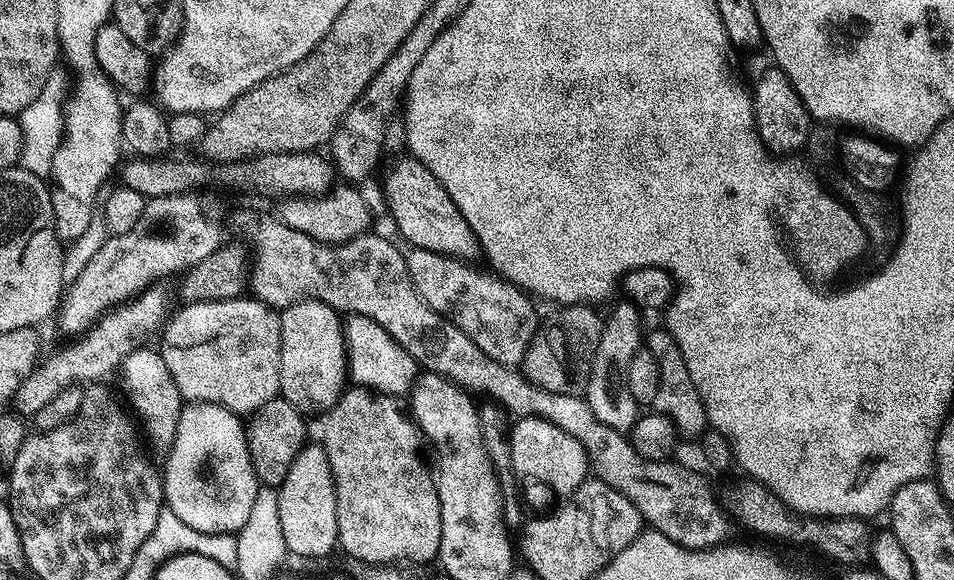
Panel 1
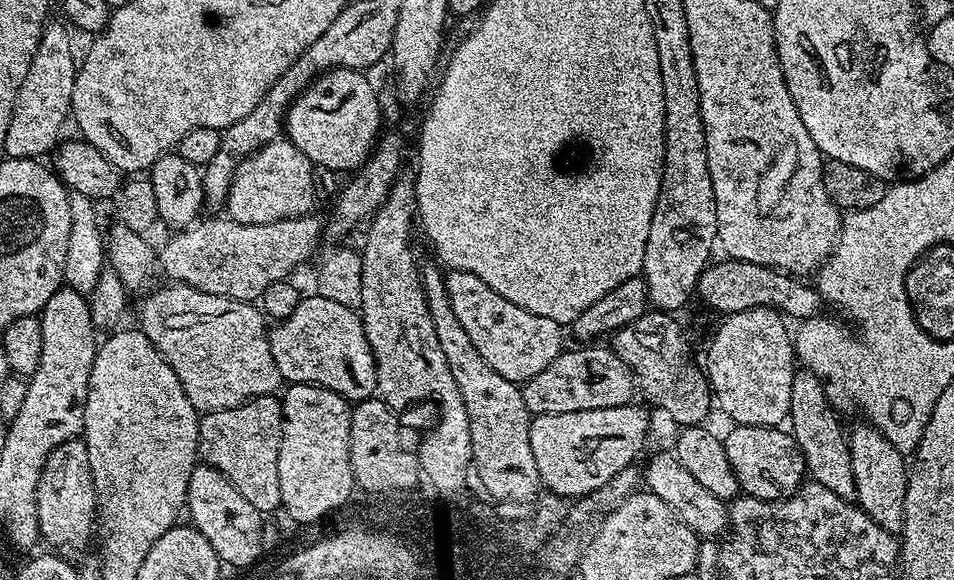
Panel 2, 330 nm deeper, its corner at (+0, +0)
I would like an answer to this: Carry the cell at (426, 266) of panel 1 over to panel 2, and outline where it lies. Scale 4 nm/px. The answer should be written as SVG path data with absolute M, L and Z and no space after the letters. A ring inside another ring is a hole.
M449 271L444 285L450 294L450 306L454 306L458 322L462 322L462 330L470 334L470 342L474 342L478 354L482 354L502 378L513 382L529 380L534 374L542 374L542 370L560 356L565 344L560 333L562 325L558 322L530 314L530 310L522 310L522 306L514 306L514 302L502 298L502 294L486 286L486 282L472 272Z

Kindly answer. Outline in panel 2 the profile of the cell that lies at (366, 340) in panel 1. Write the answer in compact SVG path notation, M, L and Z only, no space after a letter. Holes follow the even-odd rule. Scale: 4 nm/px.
M319 294L305 295L294 314L283 317L275 329L271 329L268 341L274 354L274 362L280 371L281 381L293 384L313 384L331 392L337 392L349 402L367 400L377 395L376 363L370 342L366 338L364 323L351 307L339 304Z

